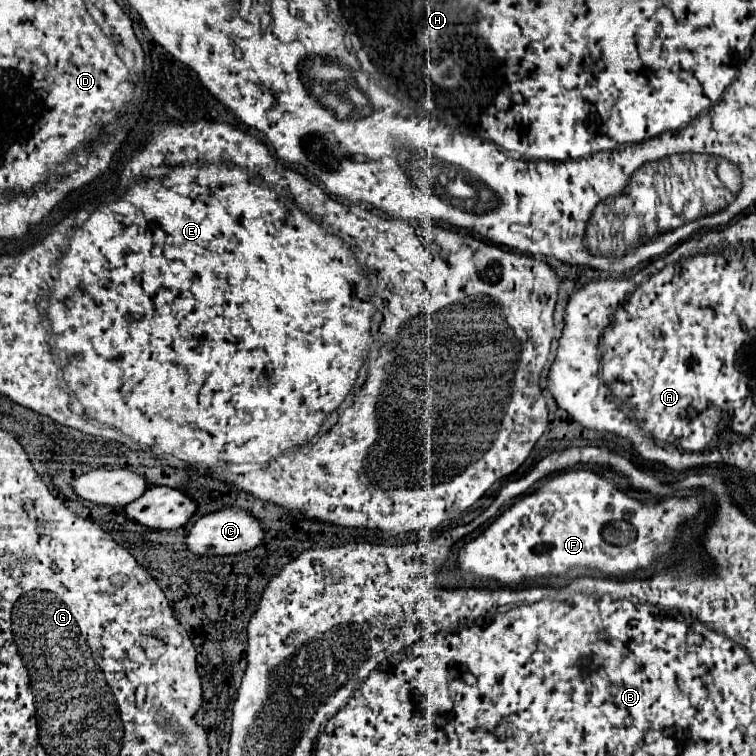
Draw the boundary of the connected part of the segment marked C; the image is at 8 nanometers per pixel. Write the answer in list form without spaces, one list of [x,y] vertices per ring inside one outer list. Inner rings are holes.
[[[228,507],[228,509],[214,511],[214,513],[200,517],[188,531],[186,545],[196,555],[230,555],[230,553],[242,553],[242,551],[254,549],[256,545],[260,545],[264,535],[266,531],[258,517],[254,517],[246,509]]]

